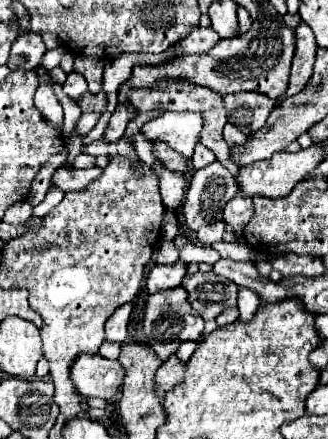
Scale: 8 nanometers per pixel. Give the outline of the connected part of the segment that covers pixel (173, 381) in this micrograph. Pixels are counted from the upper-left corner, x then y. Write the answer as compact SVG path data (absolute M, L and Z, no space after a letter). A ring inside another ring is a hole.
M177 356L165 360L155 376L155 382L159 384L159 396L165 396L173 388L177 388L183 382L183 378L185 378L185 362L181 362Z

